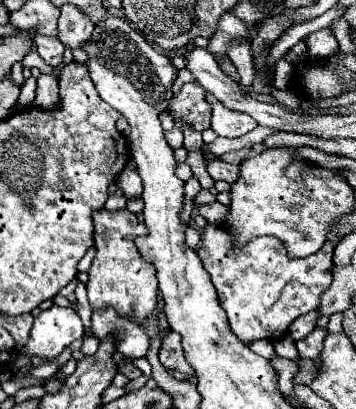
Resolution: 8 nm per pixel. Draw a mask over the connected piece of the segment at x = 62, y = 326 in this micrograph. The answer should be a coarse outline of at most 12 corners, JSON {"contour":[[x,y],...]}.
{"contour":[[53,305],[33,323],[23,355],[55,359],[85,327],[73,307]]}

